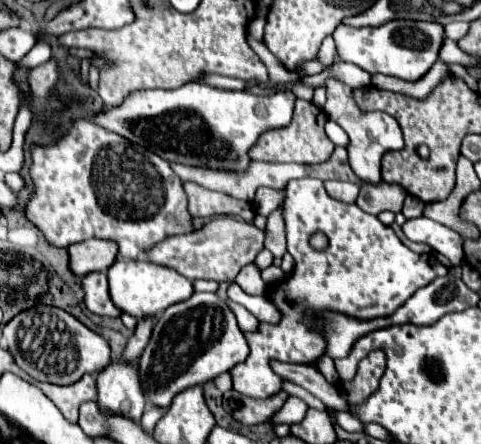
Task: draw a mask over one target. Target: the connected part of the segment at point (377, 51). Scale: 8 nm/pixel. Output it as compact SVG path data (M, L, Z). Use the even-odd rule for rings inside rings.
M402 19L388 21L380 27L362 29L338 25L334 31L334 41L340 61L354 63L368 73L382 73L404 81L418 81L438 61L438 53L444 43L444 27L440 23L402 21Z

